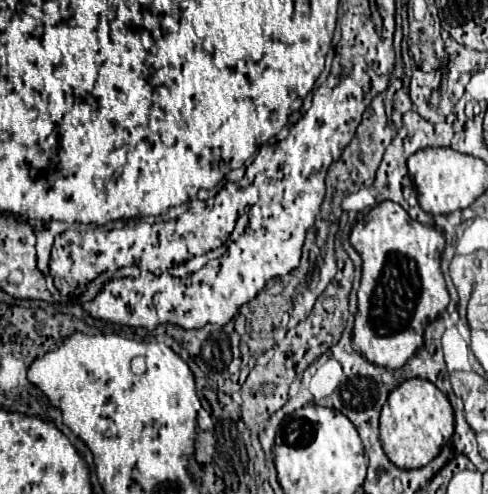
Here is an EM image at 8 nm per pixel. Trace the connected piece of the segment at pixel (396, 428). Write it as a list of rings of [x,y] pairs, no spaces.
[[[411,378],[399,384],[381,410],[379,438],[389,460],[403,470],[427,466],[443,448],[445,440],[453,436],[453,408],[447,396],[429,380]]]

